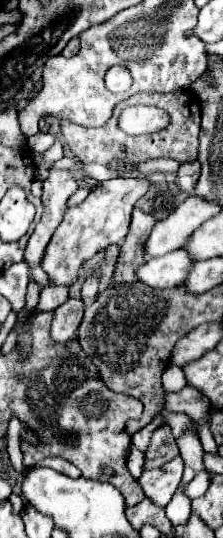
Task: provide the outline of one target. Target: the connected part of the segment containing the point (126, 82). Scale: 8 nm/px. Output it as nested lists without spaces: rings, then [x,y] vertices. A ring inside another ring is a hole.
[[[120,65],[111,67],[105,75],[105,85],[111,92],[125,92],[130,88],[131,84],[132,77],[130,72]]]

